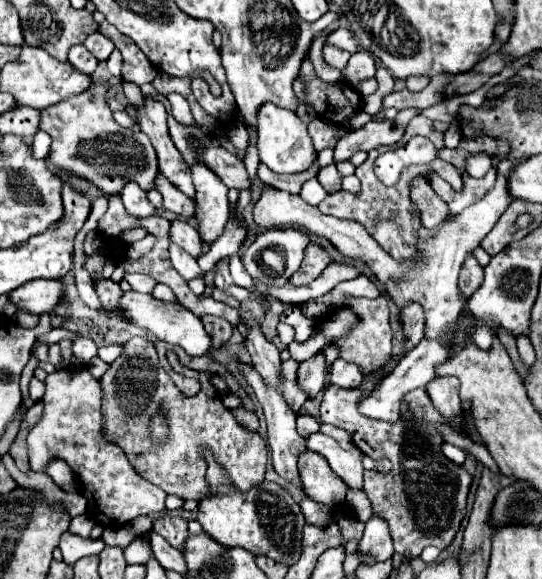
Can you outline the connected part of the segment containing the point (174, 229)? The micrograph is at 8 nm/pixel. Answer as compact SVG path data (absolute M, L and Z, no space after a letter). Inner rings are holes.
M173 220L171 222L171 240L175 244L179 244L183 250L187 250L191 256L199 256L201 252L201 238L197 234L197 230L187 222L187 220Z

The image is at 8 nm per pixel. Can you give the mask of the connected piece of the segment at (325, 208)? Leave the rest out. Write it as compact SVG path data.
M377 148L371 150L367 160L359 166L357 170L357 178L361 180L361 192L359 194L351 194L345 190L339 190L335 194L327 194L327 198L319 204L319 210L337 218L351 218L357 220L365 226L365 230L377 240L377 244L395 260L413 260L413 256L417 256L417 230L421 228L421 218L417 212L417 206L411 200L411 182L417 176L425 176L427 172L435 172L437 176L441 176L445 182L449 182L453 188L463 188L463 180L461 180L461 172L443 160L433 160L431 164L425 164L423 167L409 167L401 175L401 184L397 186L385 186L377 180L377 176L373 174L373 162L379 154L383 154L387 150L385 148Z

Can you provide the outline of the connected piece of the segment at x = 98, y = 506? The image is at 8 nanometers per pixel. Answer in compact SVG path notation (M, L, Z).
M71 366L51 372L45 384L43 418L27 436L31 470L45 472L51 460L65 460L81 484L81 494L89 500L91 516L105 526L123 526L141 514L165 510L167 494L143 480L117 444L101 438L101 384L89 368Z

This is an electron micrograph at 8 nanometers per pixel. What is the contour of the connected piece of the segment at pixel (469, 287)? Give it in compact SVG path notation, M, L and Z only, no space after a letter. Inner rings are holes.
M469 256L469 260L465 260L465 264L461 266L461 274L459 274L459 290L463 292L463 296L471 296L483 280L483 266L477 264L477 260L473 260L473 256Z

